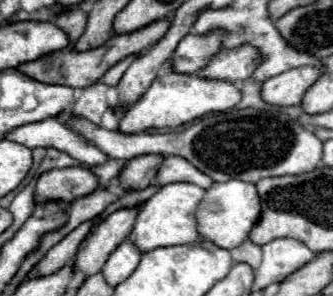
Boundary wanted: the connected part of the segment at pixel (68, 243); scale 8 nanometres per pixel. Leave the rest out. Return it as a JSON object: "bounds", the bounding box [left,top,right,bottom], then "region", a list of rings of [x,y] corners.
{"bounds":[33,222,95,276],"region":[[[83,222],[79,228],[75,228],[71,234],[67,234],[59,244],[55,244],[33,268],[35,276],[49,276],[53,272],[59,272],[65,264],[69,264],[75,254],[77,254],[77,246],[83,242],[83,238],[87,236],[87,232],[91,230],[95,222]]]}

